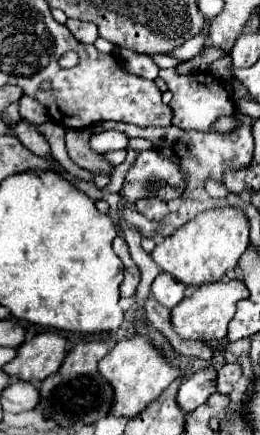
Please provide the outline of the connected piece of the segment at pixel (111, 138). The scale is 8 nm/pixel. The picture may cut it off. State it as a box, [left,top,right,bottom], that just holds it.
[90,131,128,153]

